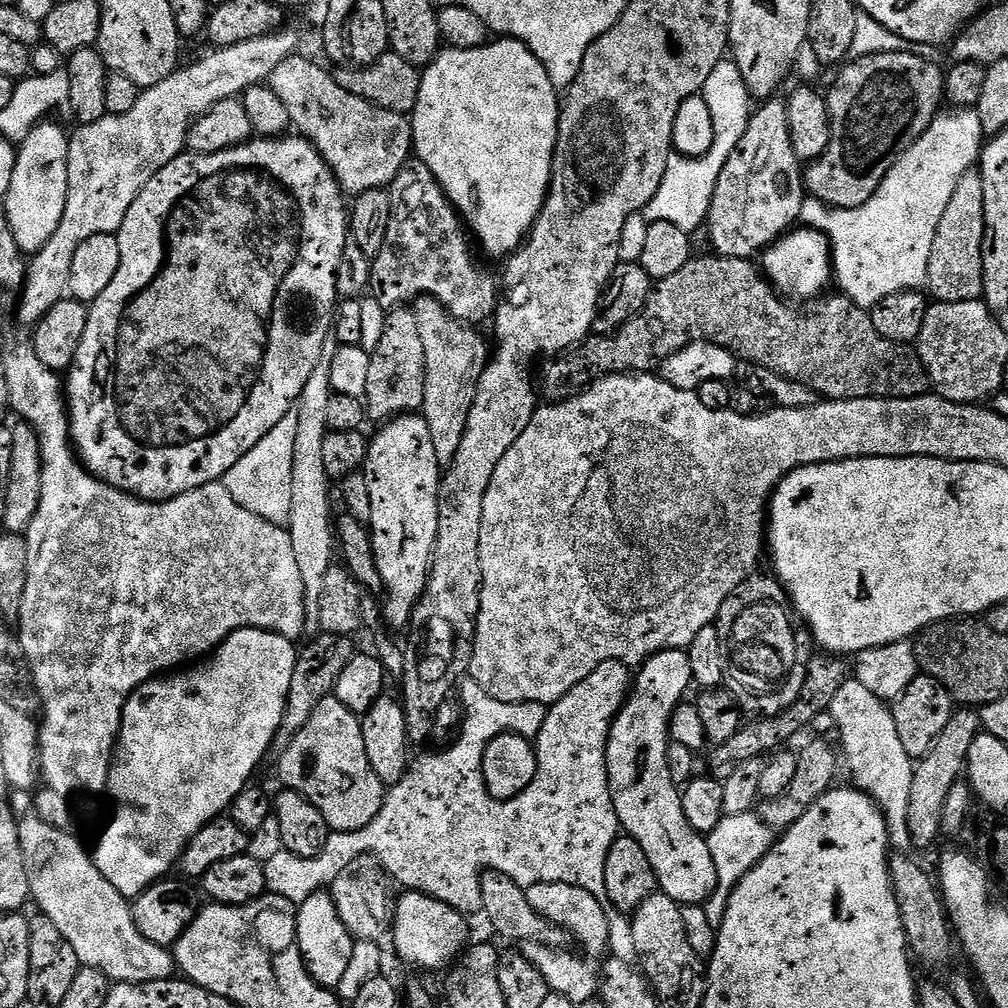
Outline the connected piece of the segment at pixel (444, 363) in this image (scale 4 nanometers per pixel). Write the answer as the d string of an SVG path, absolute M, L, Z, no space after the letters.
M420 296L414 301L418 318L418 330L422 333L422 347L426 349L426 382L424 383L424 407L422 415L430 426L430 439L434 442L434 454L442 466L452 463L462 434L466 434L466 418L470 418L470 406L478 390L478 378L482 378L484 365L490 359L490 348L484 345L475 327L453 318L433 296Z

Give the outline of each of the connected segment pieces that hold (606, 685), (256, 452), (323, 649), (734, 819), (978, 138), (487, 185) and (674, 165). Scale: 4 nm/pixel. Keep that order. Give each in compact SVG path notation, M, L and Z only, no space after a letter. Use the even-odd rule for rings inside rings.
M617 660L602 662L594 674L582 678L570 694L547 708L538 702L498 702L498 698L490 698L472 677L465 677L458 685L464 722L456 744L433 756L420 756L417 760L415 757L402 782L387 789L382 810L378 810L378 818L370 826L357 832L329 831L326 846L314 858L298 858L298 854L285 851L274 854L263 865L267 891L299 906L310 894L325 891L332 885L350 862L366 855L378 861L389 877L401 884L401 889L423 892L463 914L481 911L480 878L486 870L506 874L506 878L525 890L546 882L578 886L590 890L600 904L607 905L606 854L610 854L610 846L622 829L610 798L606 746L614 718L631 693L633 679L629 665ZM507 732L534 741L536 773L534 782L513 800L493 800L482 778L482 758L486 746Z
M289 410L286 418L270 430L240 459L239 462L224 476L224 488L230 490L230 498L238 502L250 514L258 514L258 518L266 518L266 522L287 525L290 518L290 482L294 479L294 437L298 435L298 410Z
M327 634L317 635L317 640L309 648L299 649L294 674L290 677L290 690L286 694L286 706L282 714L280 729L276 732L276 739L272 742L271 751L279 754L285 752L290 742L310 722L310 714L314 714L318 702L322 698L333 695L338 686L338 678L342 670L346 670L346 662L350 662L352 656L357 655L358 648L355 648L351 636L329 636Z
M751 811L746 814L725 815L722 822L718 822L718 826L712 832L707 833L706 839L710 846L710 858L714 858L716 889L702 906L706 910L706 918L710 926L718 929L722 926L722 918L726 918L726 906L738 882L742 882L742 878L750 870L754 870L754 866L762 862L762 858L766 858L766 854L771 850L774 843L774 830L766 826L766 822L762 822L760 815Z
M944 110L918 138L918 142L914 142L914 146L898 158L870 202L857 208L830 208L820 200L805 199L799 223L827 236L832 250L834 280L837 285L840 283L839 291L843 295L852 299L859 308L871 310L875 304L882 302L882 298L890 298L890 294L915 292L927 285L930 250L934 246L934 234L938 234L938 222L942 222L942 214L946 214L946 205L962 174L977 167L985 140L976 111Z
M496 38L474 50L445 47L432 59L431 64L423 69L418 90L418 102L410 113L415 159L430 166L434 178L442 186L442 190L448 195L457 212L460 213L465 225L470 229L471 235L475 237L478 244L478 239L480 239L481 246L492 256L507 258L524 243L548 197L548 187L552 177L552 155L558 142L558 122L562 103L561 97L559 95L556 97L556 95L558 95L558 89L553 84L550 74L546 74L546 66L542 66L542 62L538 62L536 55L521 40Z
M728 58L714 66L714 74L706 78L702 95L706 106L710 106L710 118L714 118L714 144L705 156L673 154L668 159L658 194L654 194L642 213L649 222L674 222L678 230L689 234L695 233L695 228L705 227L710 202L714 198L714 186L718 186L718 174L722 174L722 166L726 166L730 154L734 154L738 142L742 142L742 134L746 134L746 126L754 111L750 90L746 90L746 82L738 66Z

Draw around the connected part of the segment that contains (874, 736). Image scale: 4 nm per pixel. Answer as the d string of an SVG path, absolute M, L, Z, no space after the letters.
M849 678L834 694L828 711L837 734L840 734L840 748L843 757L844 754L846 756L848 768L855 782L853 785L865 795L871 796L879 806L887 822L889 847L900 854L909 853L912 839L907 825L907 811L915 761L911 760L903 749L889 705L858 680Z

